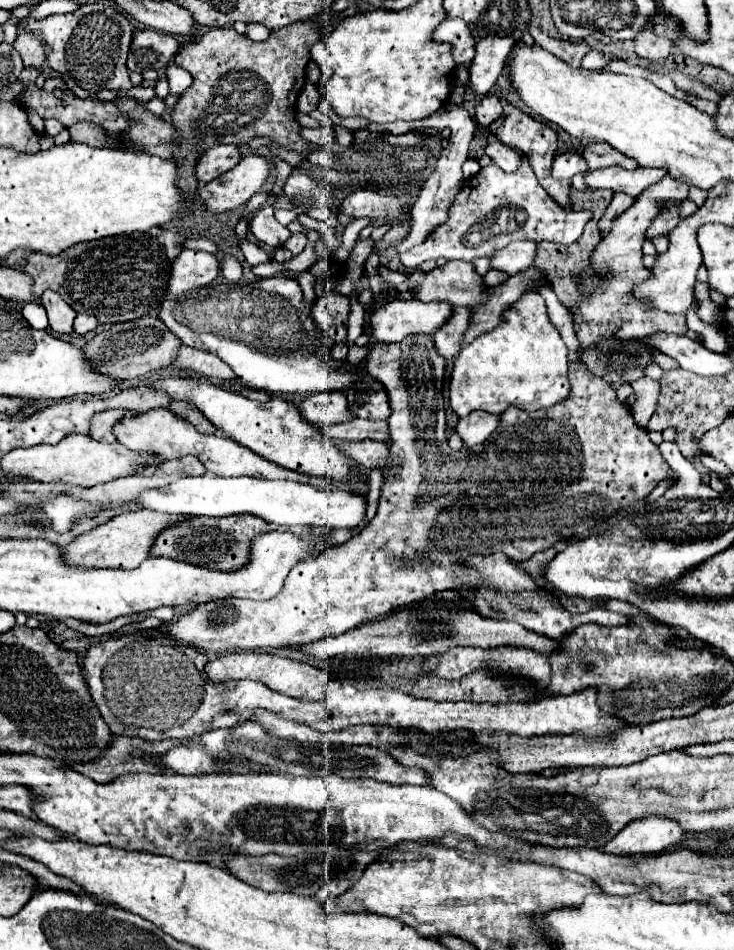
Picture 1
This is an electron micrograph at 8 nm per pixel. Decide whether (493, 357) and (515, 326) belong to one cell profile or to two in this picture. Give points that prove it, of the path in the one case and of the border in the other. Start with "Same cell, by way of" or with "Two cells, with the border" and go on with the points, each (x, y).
Same cell, by way of (509, 345)

